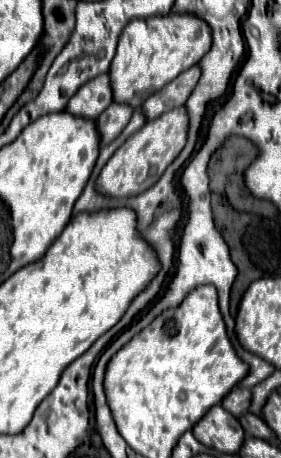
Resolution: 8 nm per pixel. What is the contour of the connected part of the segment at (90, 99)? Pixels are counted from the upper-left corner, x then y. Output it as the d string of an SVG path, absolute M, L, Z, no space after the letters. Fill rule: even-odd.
M104 74L84 84L80 92L72 96L66 108L76 116L96 118L104 108L108 108L108 104L112 104L112 84L110 84L110 74Z

